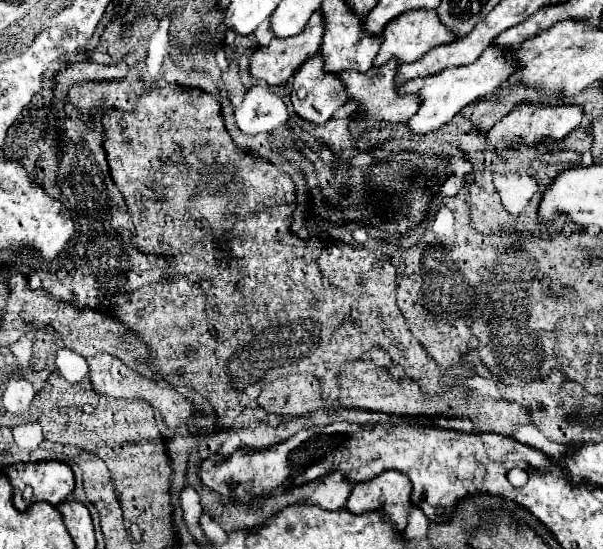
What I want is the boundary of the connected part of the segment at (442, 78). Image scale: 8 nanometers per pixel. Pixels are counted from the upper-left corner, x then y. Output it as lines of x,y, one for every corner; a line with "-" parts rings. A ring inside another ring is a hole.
490,45
476,61
474,65
462,65
462,67
450,67
444,69
436,75
428,75
428,77
416,77
408,83
402,85
402,93
418,93
422,99
422,105
418,109
418,113
408,121
410,129
414,133
428,133
434,131
438,127
442,127
444,123
448,123
460,109
464,109
466,105
470,105
472,101
484,97
484,95
492,95
496,93
508,79
510,75
516,73
518,65
514,61
510,61
506,57
506,53
510,53
510,47
498,47
498,45

